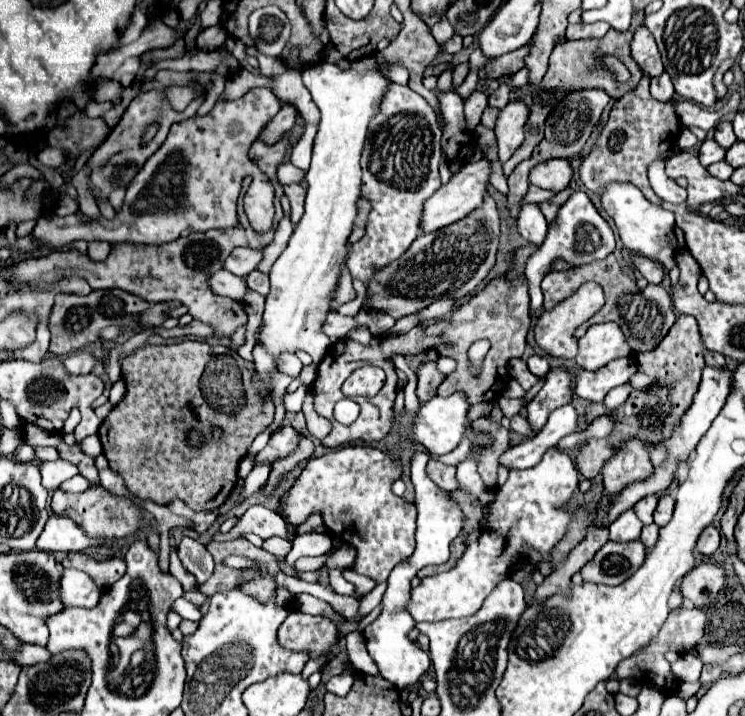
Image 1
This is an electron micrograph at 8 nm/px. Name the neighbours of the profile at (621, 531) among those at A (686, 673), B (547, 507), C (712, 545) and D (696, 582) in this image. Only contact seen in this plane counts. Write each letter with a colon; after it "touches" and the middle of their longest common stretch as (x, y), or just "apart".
A: apart
B: apart
C: apart
D: apart

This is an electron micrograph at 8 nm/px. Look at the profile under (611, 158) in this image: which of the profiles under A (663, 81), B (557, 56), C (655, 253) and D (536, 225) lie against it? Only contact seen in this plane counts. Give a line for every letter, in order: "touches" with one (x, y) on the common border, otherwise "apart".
A: touches (653, 96)
B: touches (631, 90)
C: touches (637, 187)
D: apart

